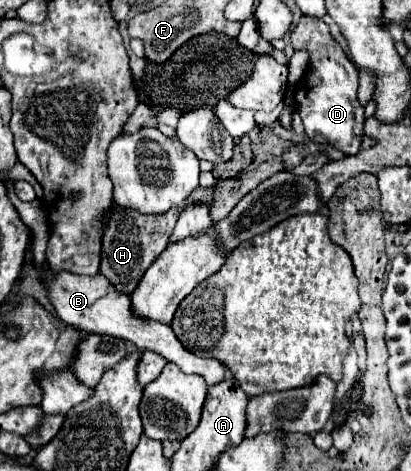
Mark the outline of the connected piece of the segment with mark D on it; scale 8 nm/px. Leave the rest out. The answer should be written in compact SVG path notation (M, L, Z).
M302 17L294 31L290 33L290 43L294 49L304 49L310 53L310 73L308 82L300 82L300 87L295 94L295 103L300 109L300 117L306 129L306 135L316 143L332 145L334 149L356 155L362 145L364 137L364 107L358 101L358 71L346 59L342 47L332 41L332 35L328 31L328 25L322 19L310 19Z

